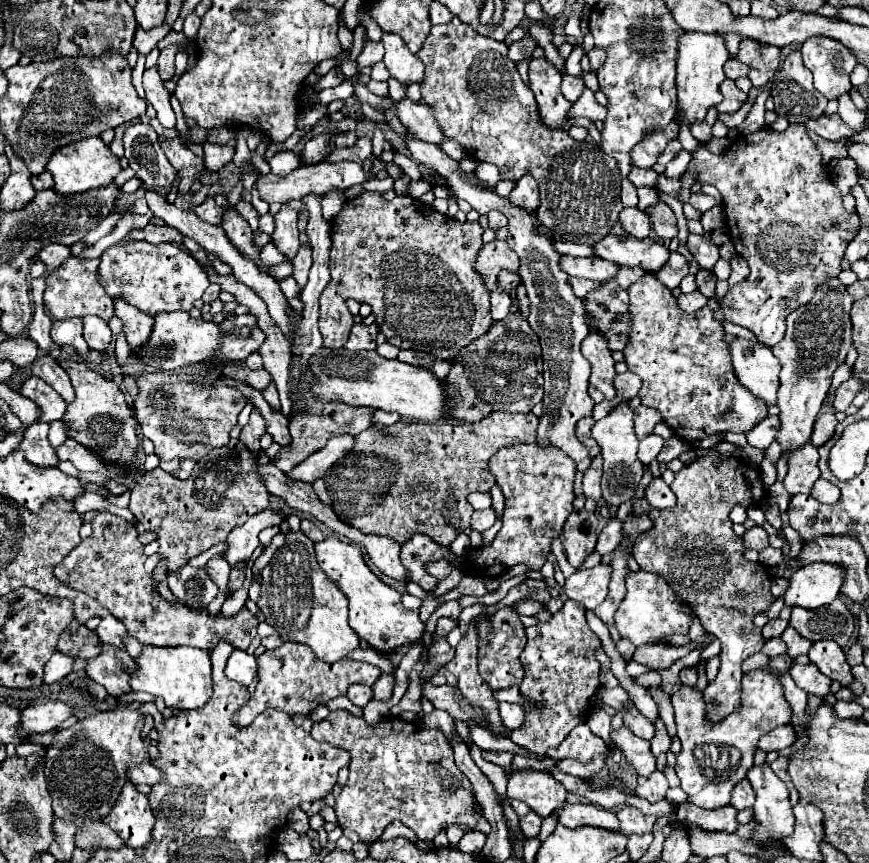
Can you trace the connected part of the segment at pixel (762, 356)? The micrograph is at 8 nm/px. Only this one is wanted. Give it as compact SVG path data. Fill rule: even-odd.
M736 339L730 345L732 365L740 383L756 397L764 399L766 405L776 405L776 389L780 389L780 361L770 351L754 341Z

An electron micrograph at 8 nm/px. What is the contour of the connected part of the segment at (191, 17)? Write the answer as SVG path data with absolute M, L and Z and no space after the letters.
M193 11L185 18L183 32L188 38L194 38L200 28L201 18Z

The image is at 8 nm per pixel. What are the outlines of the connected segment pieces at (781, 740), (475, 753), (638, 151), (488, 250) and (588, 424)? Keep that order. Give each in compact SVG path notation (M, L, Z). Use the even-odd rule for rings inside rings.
M780 725L776 729L772 729L770 733L766 733L764 737L760 737L758 741L758 749L762 751L782 751L786 747L790 747L796 741L796 731L792 729L792 725Z
M470 741L468 747L470 747L470 753L472 753L474 763L476 763L476 765L480 767L480 771L490 779L490 783L494 785L494 791L498 793L498 797L504 795L504 793L506 793L506 773L504 773L504 769L498 767L498 765L494 765L494 763L488 763L488 761L482 757L482 751L480 751L480 747L478 747L474 741Z
M672 121L664 131L654 131L650 137L646 137L644 141L640 141L634 149L632 149L632 165L636 167L644 167L644 169L650 169L658 155L664 151L666 143L670 139L674 139L678 135L678 125Z
M494 239L480 249L480 255L476 261L476 271L484 277L488 291L496 289L496 277L500 269L518 271L518 257L512 249L508 249L506 241Z
M592 417L580 419L578 425L576 425L576 437L578 437L578 441L588 449L590 457L596 457L596 455L600 455L600 447L596 445L596 441L594 441L592 435L590 435L592 425L594 425L594 419L592 419Z

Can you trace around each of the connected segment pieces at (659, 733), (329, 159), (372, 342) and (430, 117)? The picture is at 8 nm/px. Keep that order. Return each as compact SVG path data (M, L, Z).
M662 721L656 723L656 735L654 735L654 739L650 743L652 743L652 755L654 757L658 757L660 753L668 753L670 751L672 739L670 739L670 735L666 731L666 725Z
M358 137L358 141L352 147L334 149L330 155L326 155L326 163L340 163L340 161L356 161L364 163L372 157L372 139L370 137Z
M358 323L352 327L350 331L350 337L348 337L348 343L344 345L346 349L350 351L362 351L362 349L376 349L376 335L380 333L378 325L372 323L372 325L364 325L364 323Z
M402 99L396 115L404 123L404 127L412 131L416 137L420 137L422 141L444 141L446 139L440 125L436 125L432 105L428 105L426 101Z

